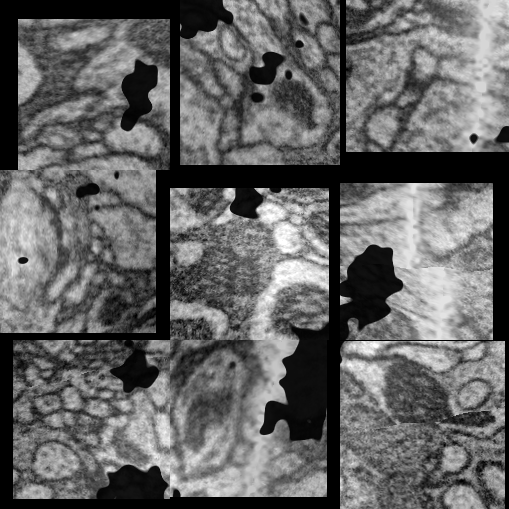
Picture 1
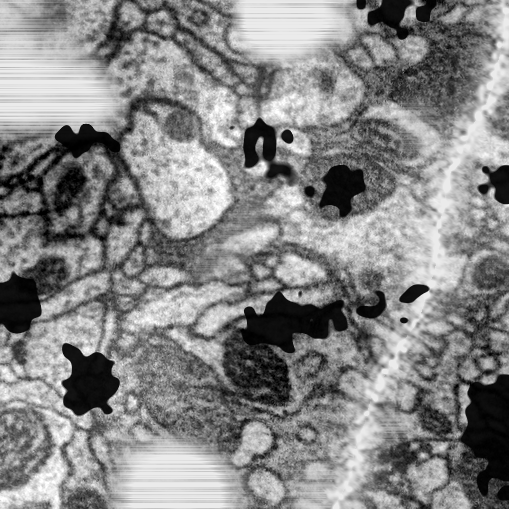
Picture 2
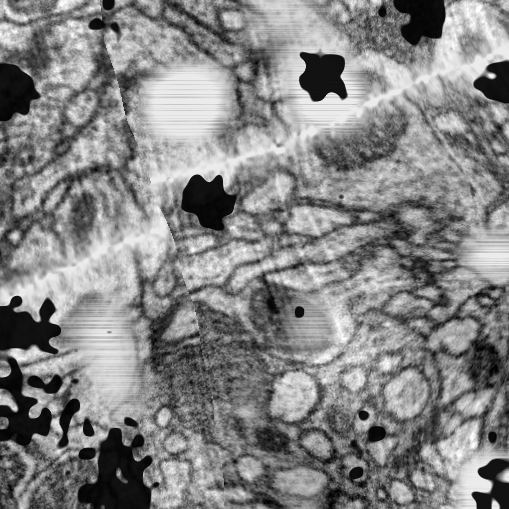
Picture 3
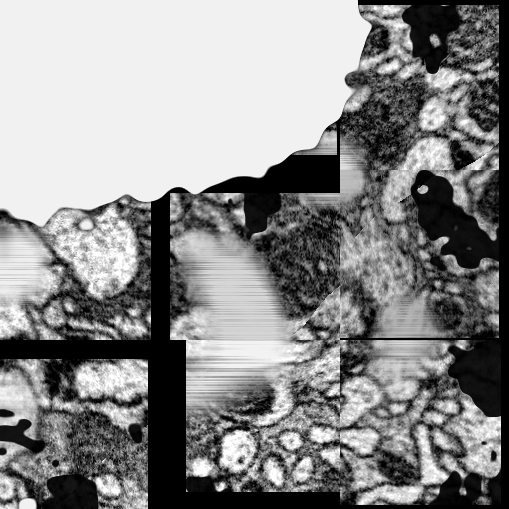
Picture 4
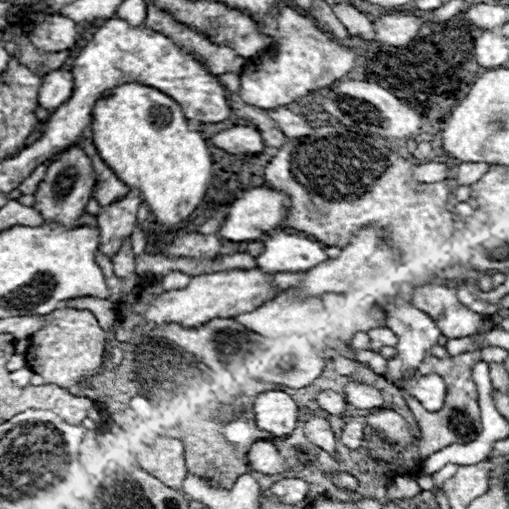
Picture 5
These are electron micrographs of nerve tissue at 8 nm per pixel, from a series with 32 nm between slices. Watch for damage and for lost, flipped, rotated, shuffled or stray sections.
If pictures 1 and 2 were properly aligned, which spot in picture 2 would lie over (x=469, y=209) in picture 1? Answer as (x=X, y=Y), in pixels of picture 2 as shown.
(x=156, y=311)

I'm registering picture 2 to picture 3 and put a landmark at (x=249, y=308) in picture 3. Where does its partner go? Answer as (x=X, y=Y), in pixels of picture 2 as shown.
(x=221, y=351)

